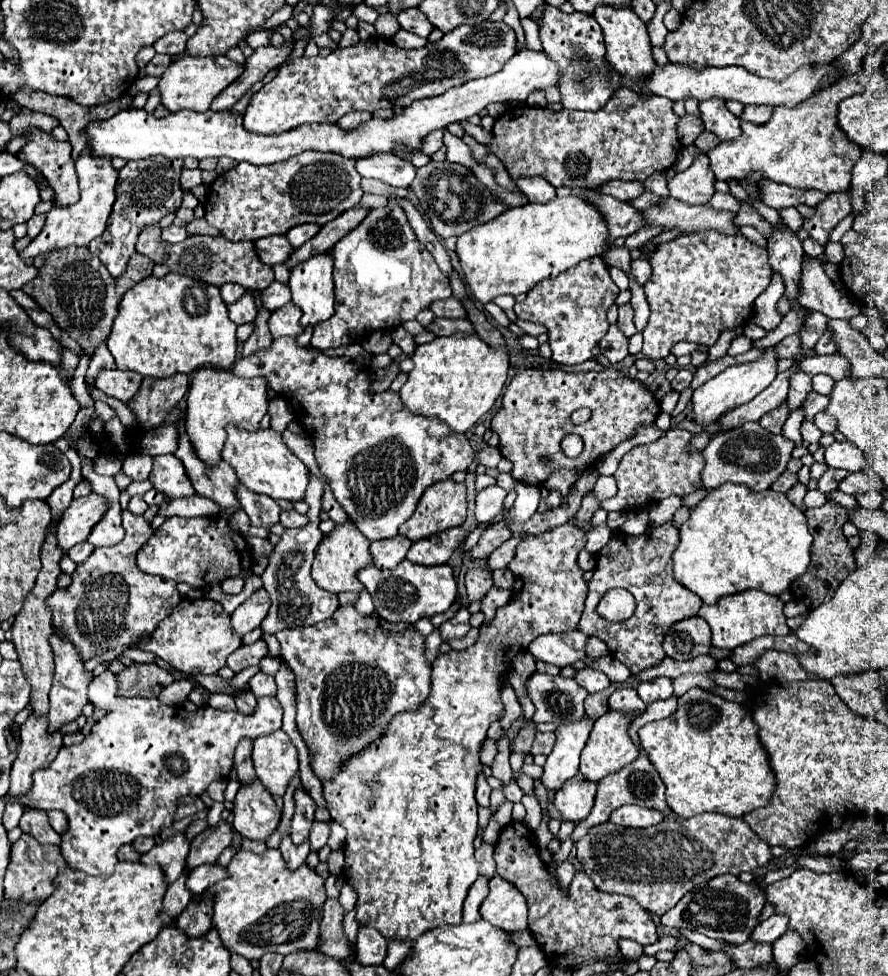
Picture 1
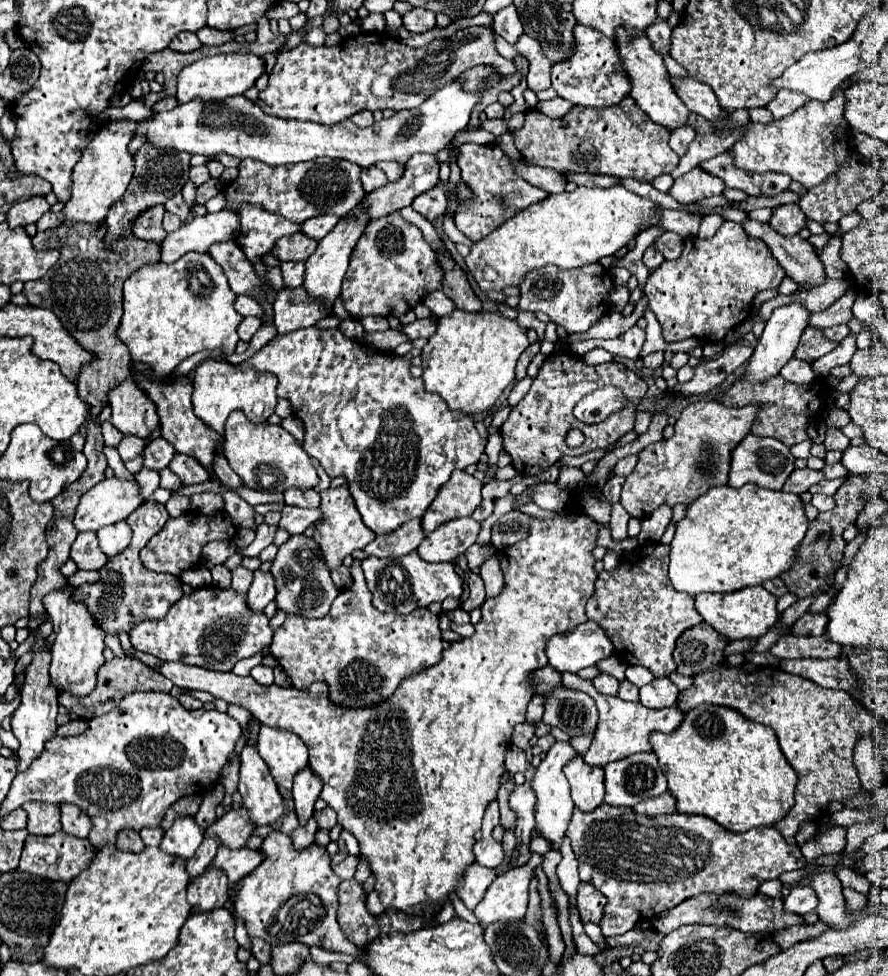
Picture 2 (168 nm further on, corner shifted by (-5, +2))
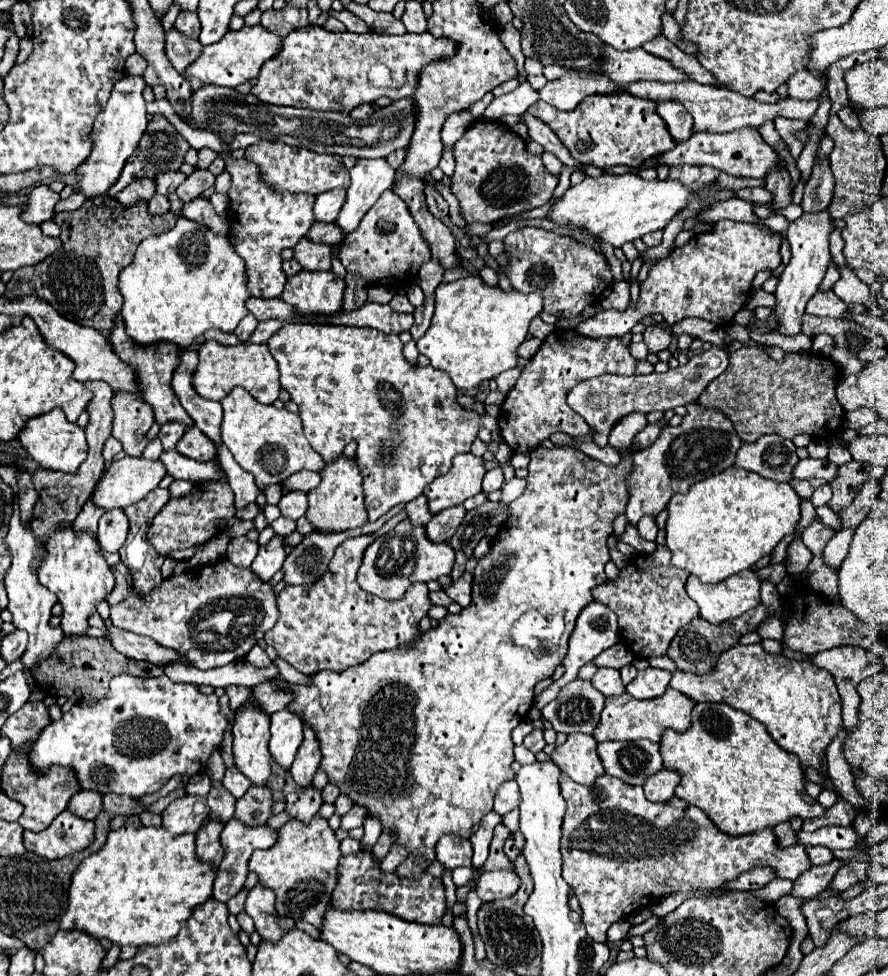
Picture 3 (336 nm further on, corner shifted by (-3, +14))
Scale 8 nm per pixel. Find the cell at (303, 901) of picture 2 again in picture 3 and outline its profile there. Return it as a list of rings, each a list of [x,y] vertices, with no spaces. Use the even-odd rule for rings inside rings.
[[[314,816],[310,824],[298,820],[286,822],[278,830],[278,840],[268,850],[256,850],[250,858],[250,870],[258,874],[260,884],[266,884],[276,894],[276,912],[280,918],[304,920],[316,928],[322,926],[332,892],[338,884],[340,842],[328,822]]]

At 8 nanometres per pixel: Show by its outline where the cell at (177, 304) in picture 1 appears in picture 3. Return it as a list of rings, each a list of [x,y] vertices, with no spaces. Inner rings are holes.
[[[184,216],[178,218],[170,232],[150,236],[140,242],[134,260],[120,272],[120,294],[124,296],[122,318],[126,334],[136,344],[148,346],[166,340],[178,344],[180,348],[188,348],[210,328],[234,332],[238,322],[248,314],[244,302],[250,296],[244,284],[244,260],[236,254],[230,240],[212,234],[206,226],[200,226]]]

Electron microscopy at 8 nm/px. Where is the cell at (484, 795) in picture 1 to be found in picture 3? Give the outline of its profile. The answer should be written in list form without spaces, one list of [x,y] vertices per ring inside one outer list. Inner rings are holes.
[[[494,810],[488,812],[482,820],[480,820],[479,829],[472,834],[470,842],[474,846],[474,856],[472,856],[472,862],[474,866],[480,866],[486,862],[488,858],[488,848],[490,848],[490,842],[492,842],[492,830],[494,826],[502,822],[502,816],[496,814]]]

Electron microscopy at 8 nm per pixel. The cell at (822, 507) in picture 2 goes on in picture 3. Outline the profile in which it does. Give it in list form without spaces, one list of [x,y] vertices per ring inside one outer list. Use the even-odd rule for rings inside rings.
[[[826,484],[826,486],[820,486],[820,488],[814,490],[814,494],[812,494],[812,504],[814,504],[814,506],[824,506],[830,498],[832,498],[832,490],[830,490],[830,486]]]

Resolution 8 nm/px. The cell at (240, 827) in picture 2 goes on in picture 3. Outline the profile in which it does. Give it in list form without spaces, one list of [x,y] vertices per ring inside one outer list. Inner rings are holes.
[[[250,786],[248,792],[236,800],[234,818],[246,826],[262,826],[270,818],[272,794],[266,786]]]

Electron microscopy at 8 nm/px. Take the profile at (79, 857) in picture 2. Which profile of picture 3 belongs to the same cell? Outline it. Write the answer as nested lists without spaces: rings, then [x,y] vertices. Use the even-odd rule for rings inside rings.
[[[62,812],[46,830],[24,830],[24,846],[48,860],[64,858],[86,850],[94,842],[94,822],[82,820],[72,812]]]

